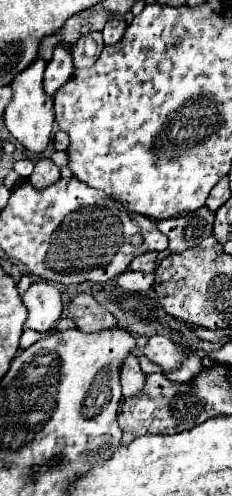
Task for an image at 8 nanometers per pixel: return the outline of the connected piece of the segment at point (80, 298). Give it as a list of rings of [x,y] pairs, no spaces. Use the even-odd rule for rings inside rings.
[[[78,294],[66,308],[64,316],[72,318],[82,332],[98,332],[112,326],[118,326],[116,318],[98,304],[90,294]]]

